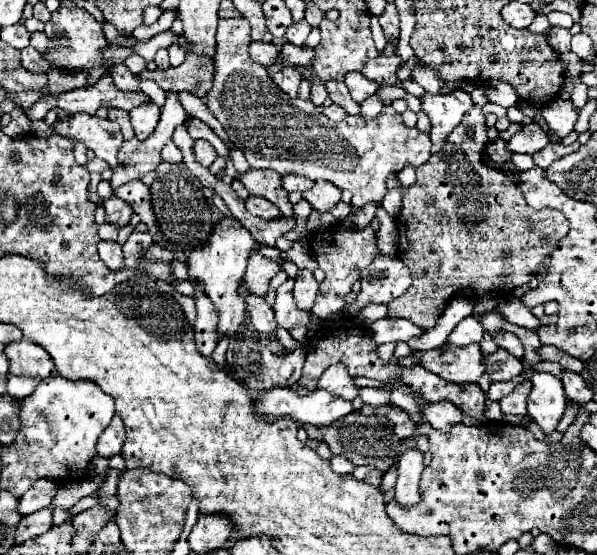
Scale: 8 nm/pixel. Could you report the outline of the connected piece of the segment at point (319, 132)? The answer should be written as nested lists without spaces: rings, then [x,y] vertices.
[[[247,18],[219,20],[215,80],[213,80],[213,88],[209,90],[209,94],[205,98],[209,112],[223,124],[229,140],[237,148],[243,150],[247,162],[253,168],[269,168],[279,174],[299,174],[299,176],[307,176],[311,180],[329,180],[339,190],[349,190],[353,194],[351,206],[355,206],[355,208],[375,202],[377,204],[375,218],[379,220],[377,246],[379,246],[381,254],[397,256],[397,223],[381,206],[381,200],[387,194],[385,180],[389,174],[399,172],[405,164],[421,166],[429,160],[429,156],[431,156],[429,134],[421,132],[419,128],[405,126],[401,114],[395,112],[393,106],[383,106],[381,114],[371,120],[365,120],[361,116],[347,116],[341,122],[333,122],[321,112],[321,106],[315,106],[311,100],[285,96],[285,92],[281,92],[279,86],[273,84],[267,70],[261,64],[255,64],[253,60],[249,60],[249,44],[251,44],[251,36],[249,36],[249,20]]]

